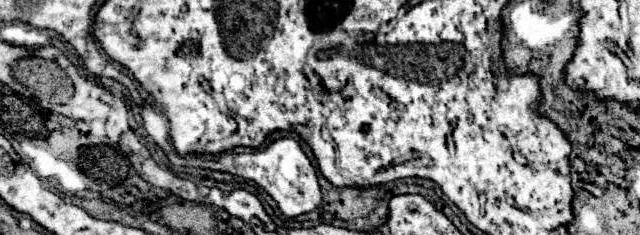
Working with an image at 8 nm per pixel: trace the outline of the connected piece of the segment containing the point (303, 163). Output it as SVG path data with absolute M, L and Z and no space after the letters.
M277 138L263 150L236 155L235 162L229 166L229 172L233 170L241 170L241 177L255 180L269 196L273 196L281 214L285 214L287 218L311 212L321 202L321 188L317 182L315 168L293 138Z

